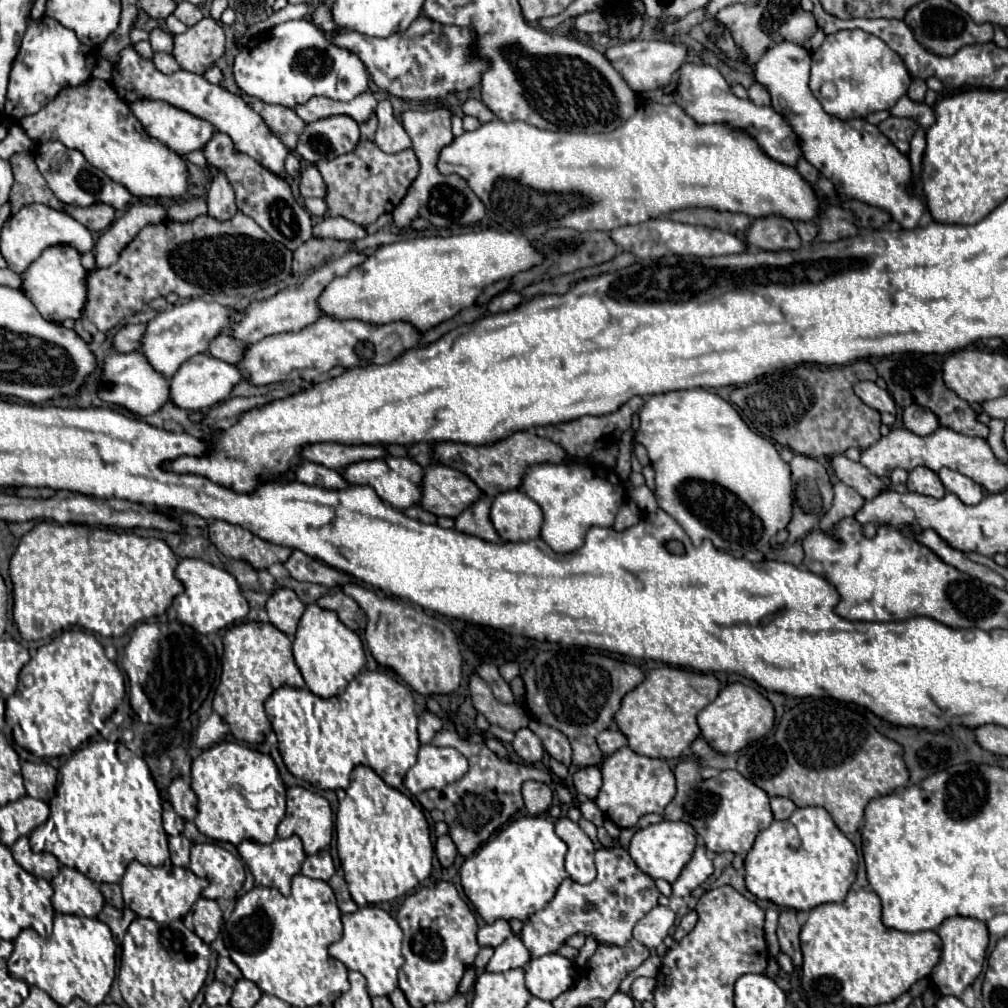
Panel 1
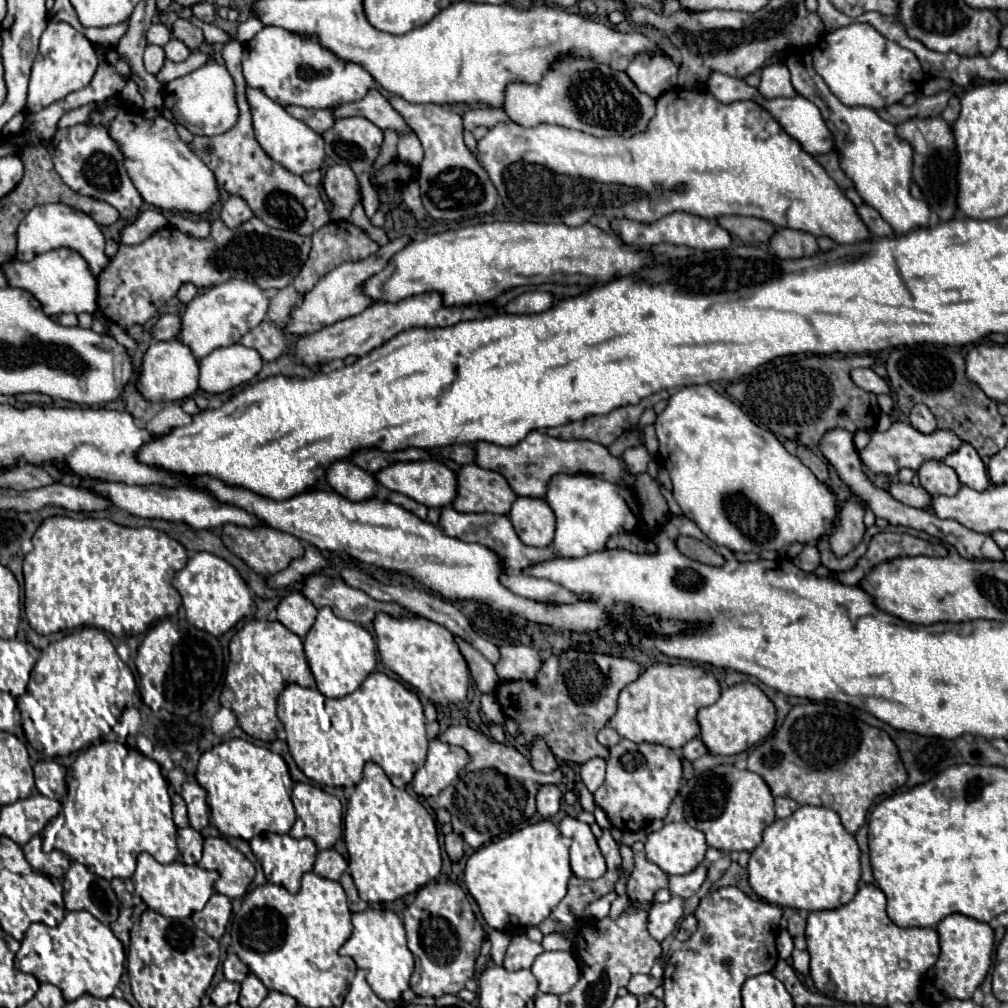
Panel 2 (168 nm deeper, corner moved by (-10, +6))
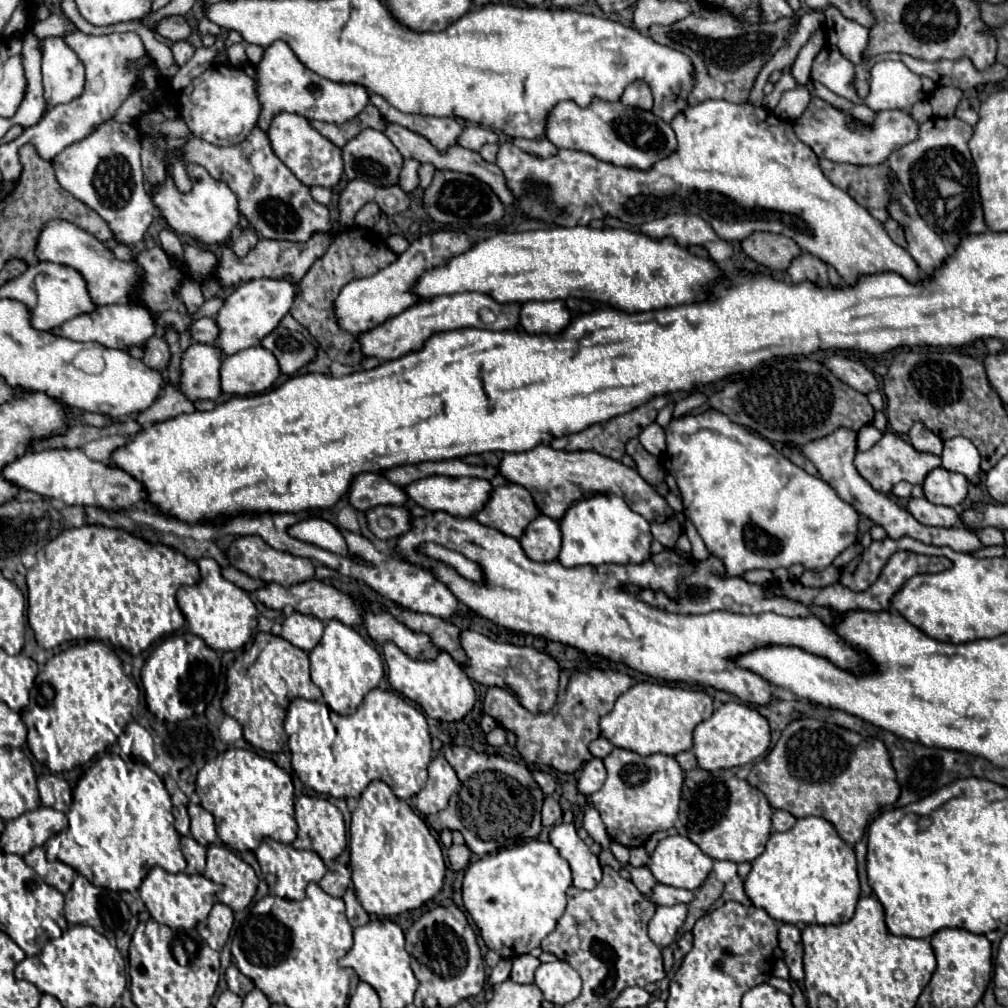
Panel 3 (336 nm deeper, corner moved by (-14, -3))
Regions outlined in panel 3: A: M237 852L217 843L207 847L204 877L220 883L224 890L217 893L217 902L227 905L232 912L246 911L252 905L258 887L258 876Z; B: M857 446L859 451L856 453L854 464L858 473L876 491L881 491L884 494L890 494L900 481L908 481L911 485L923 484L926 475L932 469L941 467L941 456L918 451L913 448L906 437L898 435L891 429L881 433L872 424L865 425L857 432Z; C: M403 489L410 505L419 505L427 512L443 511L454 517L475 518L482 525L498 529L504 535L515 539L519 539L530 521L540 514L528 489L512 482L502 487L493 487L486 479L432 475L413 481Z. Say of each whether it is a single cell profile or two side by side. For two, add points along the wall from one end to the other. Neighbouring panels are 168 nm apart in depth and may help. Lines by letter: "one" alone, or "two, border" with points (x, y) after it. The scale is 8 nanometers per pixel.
A: one
B: two, border (883, 433), (872, 446), (866, 450), (859, 451)
C: two, border (493, 487), (483, 507), (475, 517)

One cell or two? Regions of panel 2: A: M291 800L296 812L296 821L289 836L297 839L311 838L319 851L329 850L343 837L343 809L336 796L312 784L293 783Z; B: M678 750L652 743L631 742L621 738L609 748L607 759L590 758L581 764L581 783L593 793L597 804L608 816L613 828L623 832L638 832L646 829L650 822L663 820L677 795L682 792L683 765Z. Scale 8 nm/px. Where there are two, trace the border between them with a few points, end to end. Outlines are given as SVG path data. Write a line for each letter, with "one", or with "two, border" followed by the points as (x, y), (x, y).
A: one
B: two, border (605, 759), (603, 781), (592, 792)

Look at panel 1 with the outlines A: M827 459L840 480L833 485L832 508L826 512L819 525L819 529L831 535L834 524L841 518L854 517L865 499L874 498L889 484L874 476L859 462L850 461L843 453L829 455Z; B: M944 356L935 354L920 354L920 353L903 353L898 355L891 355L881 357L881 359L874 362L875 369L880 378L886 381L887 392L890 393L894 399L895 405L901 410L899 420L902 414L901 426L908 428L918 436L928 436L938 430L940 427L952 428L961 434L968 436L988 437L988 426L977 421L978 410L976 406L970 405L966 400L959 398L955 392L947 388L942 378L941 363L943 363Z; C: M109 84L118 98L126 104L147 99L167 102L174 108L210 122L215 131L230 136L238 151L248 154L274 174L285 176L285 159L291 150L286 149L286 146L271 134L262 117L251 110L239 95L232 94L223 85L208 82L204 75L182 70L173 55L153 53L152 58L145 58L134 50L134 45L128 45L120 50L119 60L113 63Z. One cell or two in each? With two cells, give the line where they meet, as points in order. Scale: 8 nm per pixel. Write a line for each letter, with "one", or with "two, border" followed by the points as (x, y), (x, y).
A: two, border (840, 481), (853, 487), (864, 499)
B: two, border (901, 410), (912, 403), (924, 405), (937, 417), (941, 426)
C: two, border (151, 58), (153, 65), (163, 73), (168, 74), (180, 69)

